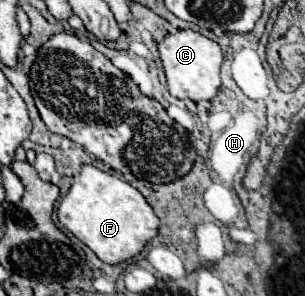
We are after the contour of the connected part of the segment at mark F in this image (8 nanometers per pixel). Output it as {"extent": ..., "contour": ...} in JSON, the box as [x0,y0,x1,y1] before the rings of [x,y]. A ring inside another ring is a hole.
{"extent":[59,164,159,264],"contour":[[[83,164],[77,180],[69,192],[59,200],[59,222],[85,246],[89,246],[99,260],[107,264],[119,264],[137,256],[143,246],[157,236],[159,220],[143,194],[131,184],[97,170],[91,164]]]}

